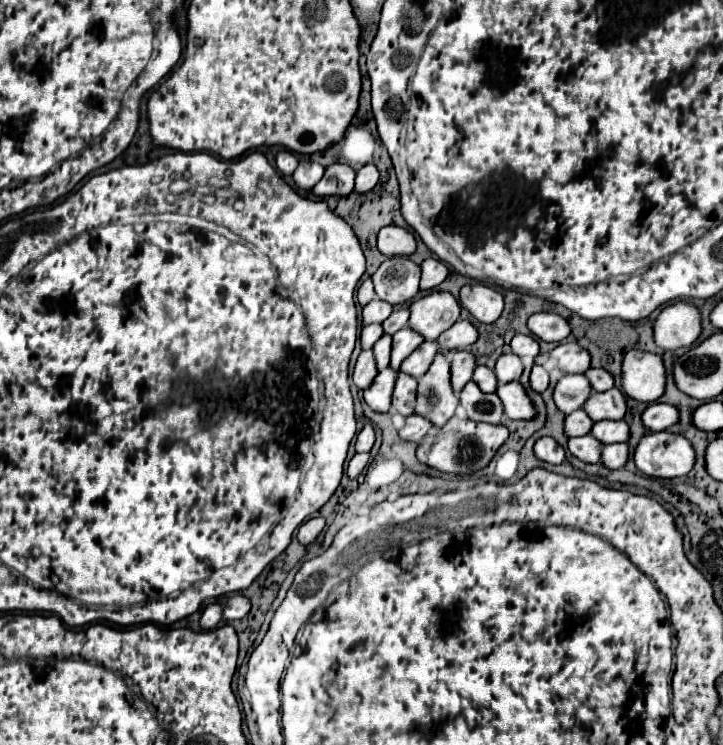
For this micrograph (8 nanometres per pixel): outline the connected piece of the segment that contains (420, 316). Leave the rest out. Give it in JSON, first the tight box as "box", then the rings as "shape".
{"box":[410,292,460,340],"shape":[[[430,292],[410,304],[410,328],[424,340],[438,340],[460,316],[460,304],[450,292]]]}

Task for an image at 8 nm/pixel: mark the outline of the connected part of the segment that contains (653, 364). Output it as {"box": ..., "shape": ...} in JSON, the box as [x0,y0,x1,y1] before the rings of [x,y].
{"box":[622,350,666,402],"shape":[[[628,350],[622,358],[622,392],[640,402],[656,402],[664,394],[666,370],[658,354]]]}

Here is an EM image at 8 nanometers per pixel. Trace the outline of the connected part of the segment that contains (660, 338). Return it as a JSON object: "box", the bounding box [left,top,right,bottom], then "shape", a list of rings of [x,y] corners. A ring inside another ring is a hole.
{"box":[654,302,702,350],"shape":[[[674,302],[660,310],[658,318],[654,320],[654,342],[662,350],[676,350],[690,346],[702,326],[700,326],[700,312],[690,302]]]}

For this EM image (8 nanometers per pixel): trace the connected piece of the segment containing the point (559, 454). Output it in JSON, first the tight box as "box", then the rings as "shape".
{"box":[534,438,564,464],"shape":[[[540,438],[534,444],[534,454],[538,460],[548,464],[562,464],[564,462],[564,448],[560,448],[554,438]]]}

